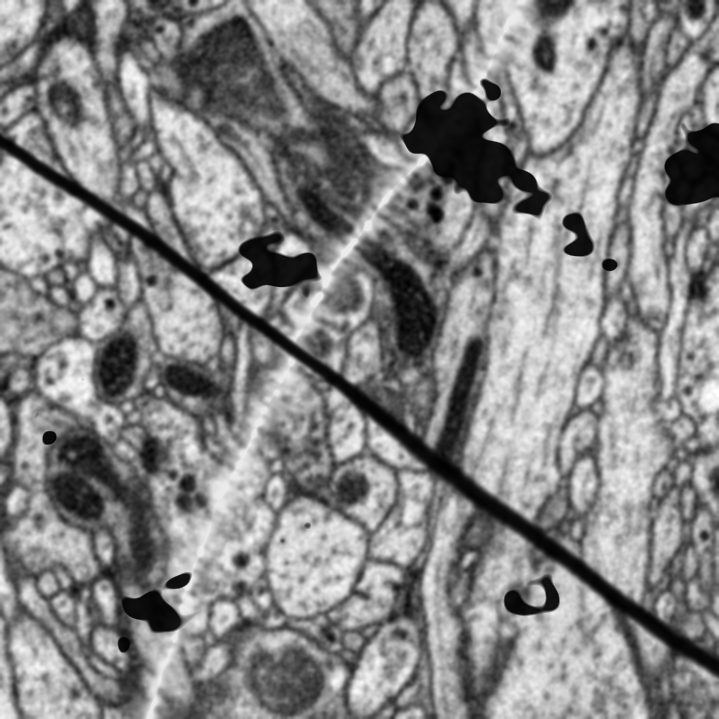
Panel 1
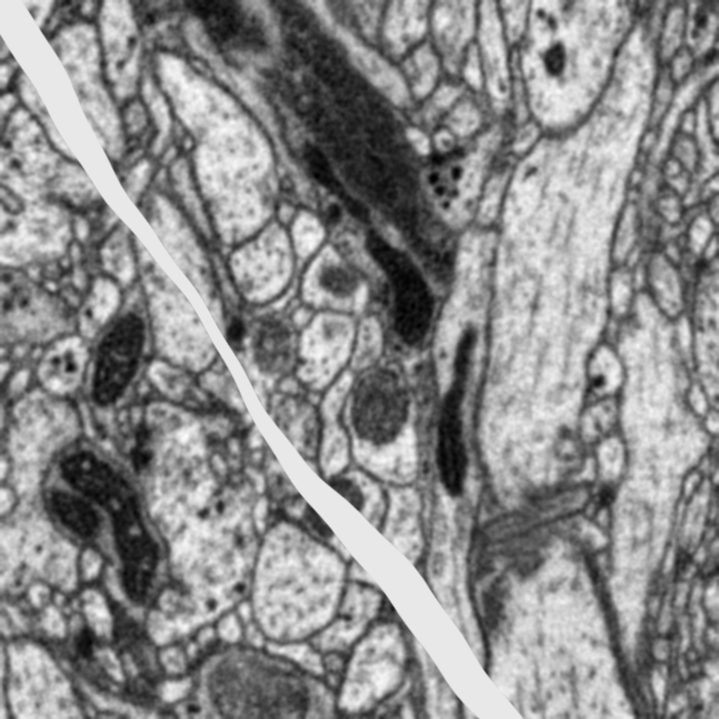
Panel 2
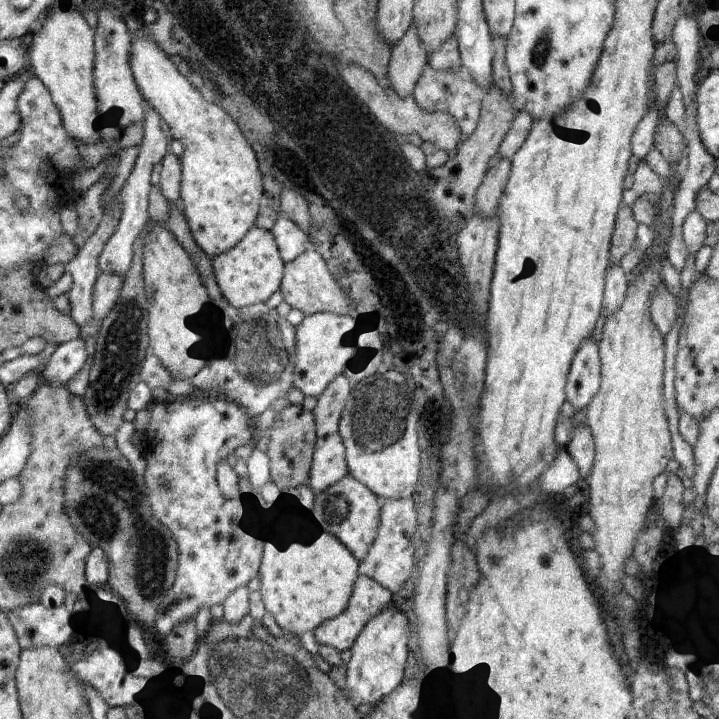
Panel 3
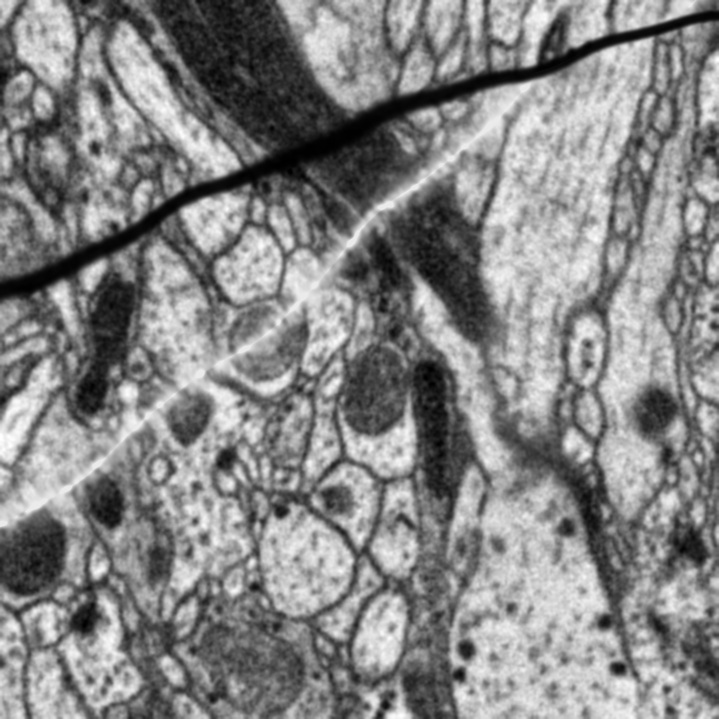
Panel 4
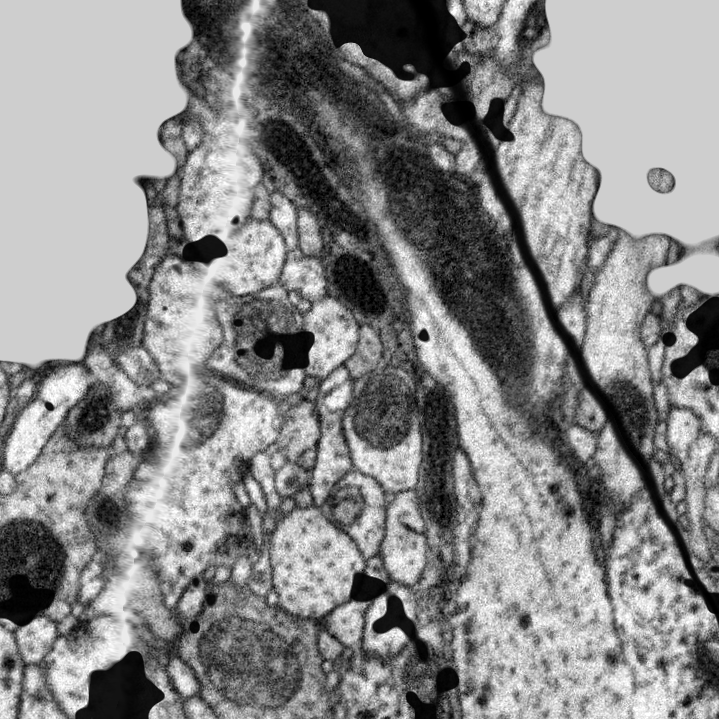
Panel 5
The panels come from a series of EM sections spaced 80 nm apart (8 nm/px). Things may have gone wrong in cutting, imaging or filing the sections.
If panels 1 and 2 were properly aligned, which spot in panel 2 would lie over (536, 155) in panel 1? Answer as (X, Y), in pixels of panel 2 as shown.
(545, 153)

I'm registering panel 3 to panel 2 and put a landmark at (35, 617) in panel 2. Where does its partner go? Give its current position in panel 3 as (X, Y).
(46, 612)

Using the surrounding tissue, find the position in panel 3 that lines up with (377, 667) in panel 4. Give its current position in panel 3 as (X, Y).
(378, 674)

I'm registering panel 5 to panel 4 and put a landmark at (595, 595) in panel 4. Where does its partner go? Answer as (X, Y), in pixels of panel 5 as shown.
(594, 596)

